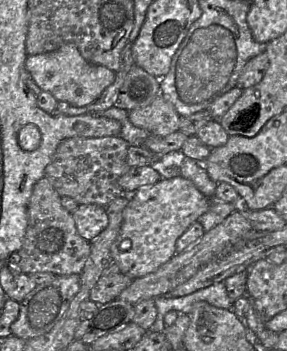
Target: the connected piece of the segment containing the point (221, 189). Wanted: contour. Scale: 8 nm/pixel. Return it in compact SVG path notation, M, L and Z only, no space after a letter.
M182 176L162 178L155 184L142 187L130 194L129 202L123 210L119 234L110 248L112 262L132 279L157 271L176 254L178 238L208 210L210 199L241 203L240 195L227 182L217 183L214 198L207 198L192 181Z

